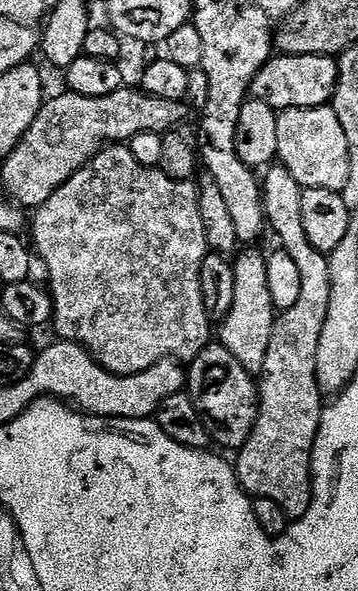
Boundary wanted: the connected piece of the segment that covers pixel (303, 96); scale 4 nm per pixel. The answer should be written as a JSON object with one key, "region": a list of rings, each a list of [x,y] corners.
{"region":[[[275,54],[255,76],[255,81],[251,83],[250,95],[276,110],[322,108],[332,103],[338,77],[339,61],[336,57],[317,54],[304,56]]]}

